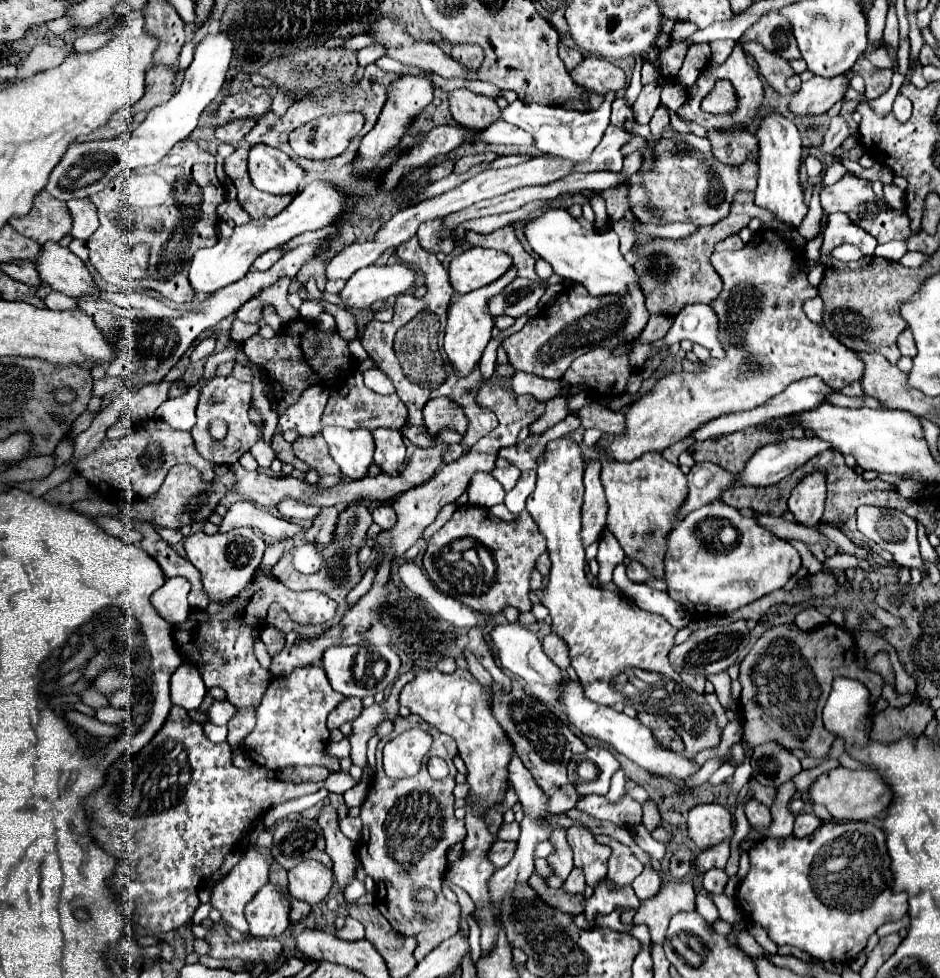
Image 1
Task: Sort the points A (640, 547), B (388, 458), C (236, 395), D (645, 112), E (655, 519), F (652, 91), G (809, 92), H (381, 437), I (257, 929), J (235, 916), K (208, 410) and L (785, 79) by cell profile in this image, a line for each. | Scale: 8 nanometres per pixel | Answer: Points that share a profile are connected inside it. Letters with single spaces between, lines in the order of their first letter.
A E
B H
C K
D F
G
I
J
L

